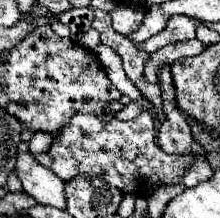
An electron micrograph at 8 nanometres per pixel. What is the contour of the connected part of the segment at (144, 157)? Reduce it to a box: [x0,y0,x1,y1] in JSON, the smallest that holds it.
[35,112,191,196]

